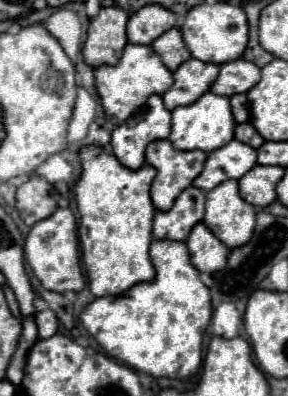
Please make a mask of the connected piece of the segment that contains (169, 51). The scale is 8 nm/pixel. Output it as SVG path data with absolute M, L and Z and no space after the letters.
M174 27L170 31L166 31L164 35L160 35L154 43L152 43L154 51L160 55L160 59L164 61L164 65L174 73L184 61L188 61L192 55L182 39L182 33Z

